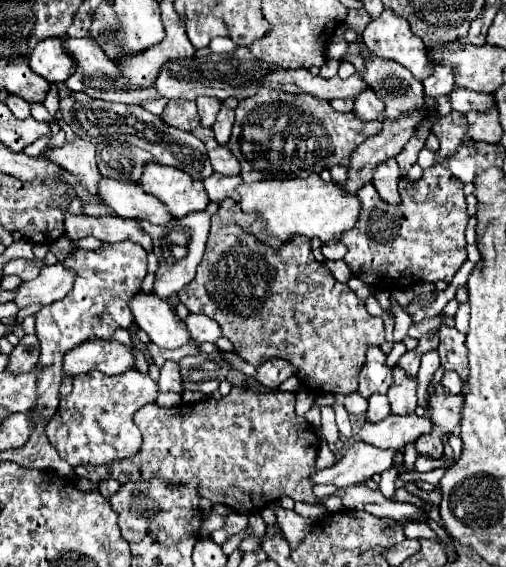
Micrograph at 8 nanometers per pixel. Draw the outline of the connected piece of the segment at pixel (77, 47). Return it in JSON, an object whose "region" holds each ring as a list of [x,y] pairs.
{"region":[[[66,38],[64,46],[72,54],[72,58],[76,60],[76,72],[66,80],[66,86],[70,92],[86,92],[86,94],[100,98],[100,100],[126,102],[126,104],[142,104],[144,100],[160,98],[160,94],[154,88],[146,88],[144,94],[128,94],[124,90],[128,80],[122,76],[120,68],[112,60],[108,60],[108,56],[100,50],[100,46],[96,46],[96,42],[92,42],[90,38]]]}

